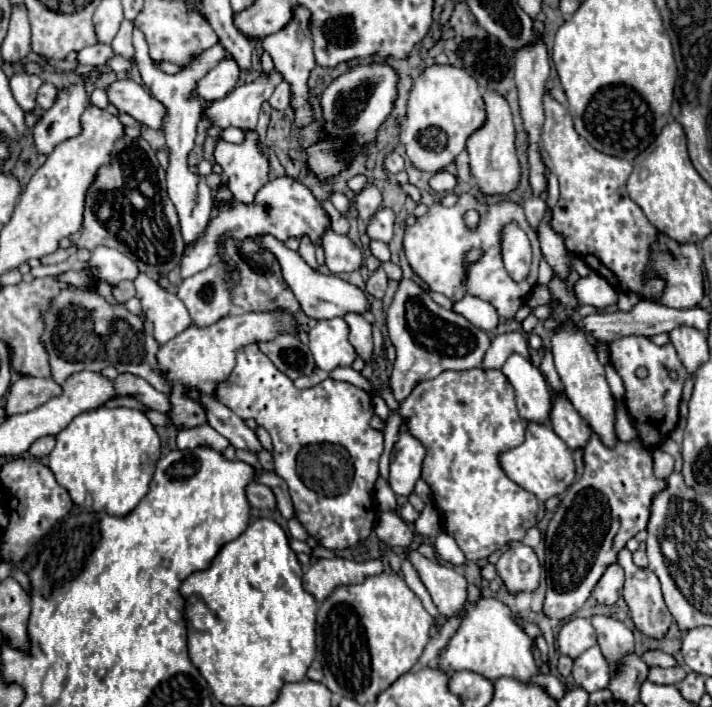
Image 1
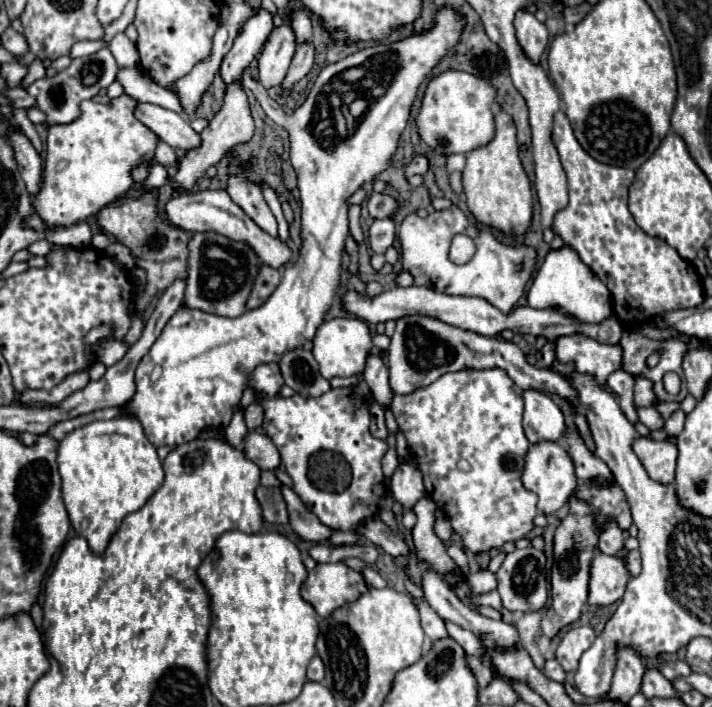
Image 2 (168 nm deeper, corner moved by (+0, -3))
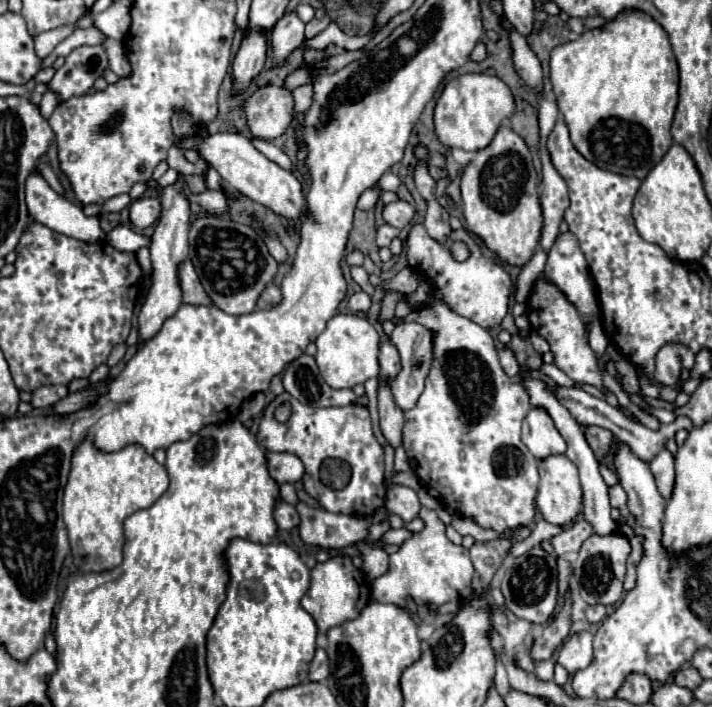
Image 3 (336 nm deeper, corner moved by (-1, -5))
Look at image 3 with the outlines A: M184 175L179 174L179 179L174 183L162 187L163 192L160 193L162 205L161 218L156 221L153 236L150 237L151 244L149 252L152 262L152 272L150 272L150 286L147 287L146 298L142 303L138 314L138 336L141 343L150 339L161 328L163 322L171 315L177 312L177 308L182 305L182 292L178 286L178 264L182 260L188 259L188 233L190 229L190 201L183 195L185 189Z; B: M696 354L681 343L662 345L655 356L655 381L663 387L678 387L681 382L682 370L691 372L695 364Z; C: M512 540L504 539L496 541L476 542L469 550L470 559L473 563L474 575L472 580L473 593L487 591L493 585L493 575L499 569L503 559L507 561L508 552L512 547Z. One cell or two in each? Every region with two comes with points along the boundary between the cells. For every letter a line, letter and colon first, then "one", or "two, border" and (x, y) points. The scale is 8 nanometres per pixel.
A: one
B: one
C: one

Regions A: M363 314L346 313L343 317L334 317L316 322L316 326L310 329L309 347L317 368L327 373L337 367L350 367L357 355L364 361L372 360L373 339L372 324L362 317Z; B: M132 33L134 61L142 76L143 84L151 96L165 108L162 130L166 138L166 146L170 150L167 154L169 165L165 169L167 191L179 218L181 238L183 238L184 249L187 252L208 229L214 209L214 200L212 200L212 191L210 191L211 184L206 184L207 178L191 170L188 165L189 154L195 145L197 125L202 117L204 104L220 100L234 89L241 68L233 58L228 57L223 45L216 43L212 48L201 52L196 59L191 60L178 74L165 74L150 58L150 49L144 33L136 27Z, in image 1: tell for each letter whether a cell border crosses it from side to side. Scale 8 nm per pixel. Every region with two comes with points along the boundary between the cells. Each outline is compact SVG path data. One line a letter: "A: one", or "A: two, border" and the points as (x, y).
A: two, border (343, 317), (342, 319), (348, 329), (347, 339), (357, 354)
B: two, border (228, 57), (223, 58), (212, 67), (195, 84), (191, 91), (191, 94), (203, 104)

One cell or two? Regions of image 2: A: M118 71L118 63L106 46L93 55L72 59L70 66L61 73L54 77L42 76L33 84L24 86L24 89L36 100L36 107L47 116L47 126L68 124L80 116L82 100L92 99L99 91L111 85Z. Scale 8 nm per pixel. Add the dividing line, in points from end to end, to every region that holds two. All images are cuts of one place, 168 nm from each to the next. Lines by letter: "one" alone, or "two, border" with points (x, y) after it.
A: one

